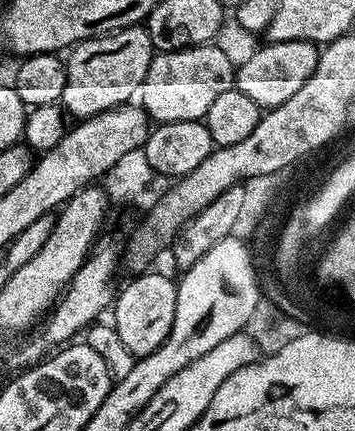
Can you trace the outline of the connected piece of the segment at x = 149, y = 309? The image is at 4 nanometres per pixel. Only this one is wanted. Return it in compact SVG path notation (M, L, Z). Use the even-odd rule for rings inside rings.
M142 272L126 287L117 291L112 303L112 325L120 334L121 342L134 354L135 359L143 358L146 354L156 352L164 340L168 340L168 332L172 332L172 320L176 320L176 294L178 283L166 274L150 274Z

